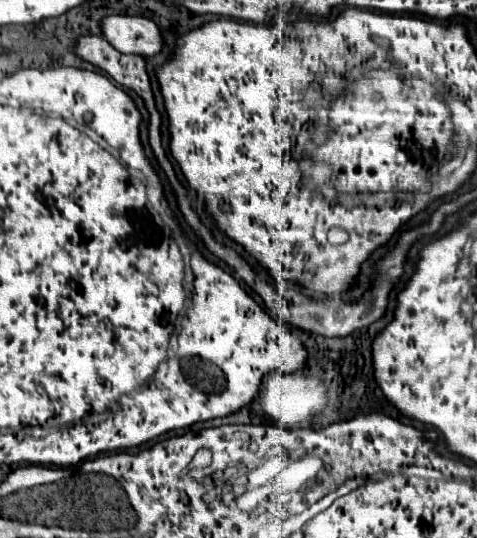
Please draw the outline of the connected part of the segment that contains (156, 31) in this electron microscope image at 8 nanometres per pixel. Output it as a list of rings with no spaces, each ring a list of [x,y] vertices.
[[[109,16],[103,20],[103,36],[123,54],[157,56],[165,46],[161,28],[143,16]]]

